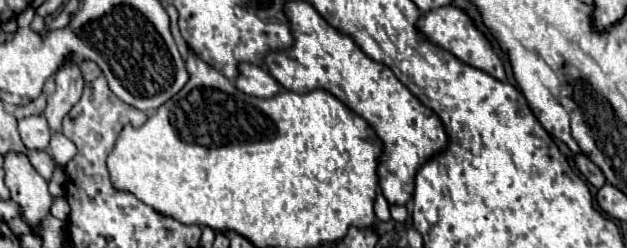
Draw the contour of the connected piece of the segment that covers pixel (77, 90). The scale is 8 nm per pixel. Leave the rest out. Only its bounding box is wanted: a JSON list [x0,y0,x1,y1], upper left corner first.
[45,65,85,133]

